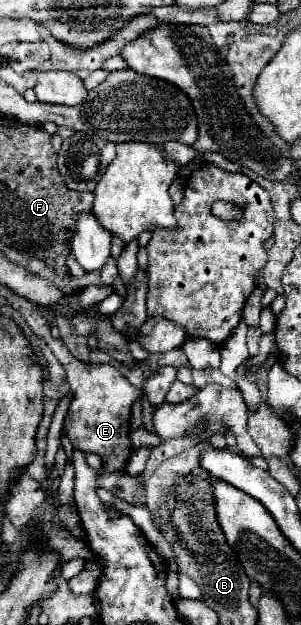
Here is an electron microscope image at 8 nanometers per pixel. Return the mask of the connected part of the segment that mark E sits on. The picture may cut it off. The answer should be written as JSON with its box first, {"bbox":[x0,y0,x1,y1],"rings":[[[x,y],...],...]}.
{"bbox":[48,339,142,471],"rings":[[[54,339],[54,345],[48,345],[48,347],[56,355],[56,359],[62,363],[70,391],[74,395],[68,415],[64,419],[64,433],[68,435],[74,447],[80,447],[82,451],[98,453],[110,471],[122,471],[132,453],[130,439],[128,439],[130,407],[142,395],[142,391],[130,385],[128,379],[112,365],[106,365],[106,363],[94,365],[72,357],[72,353],[64,347],[62,341]]]}

